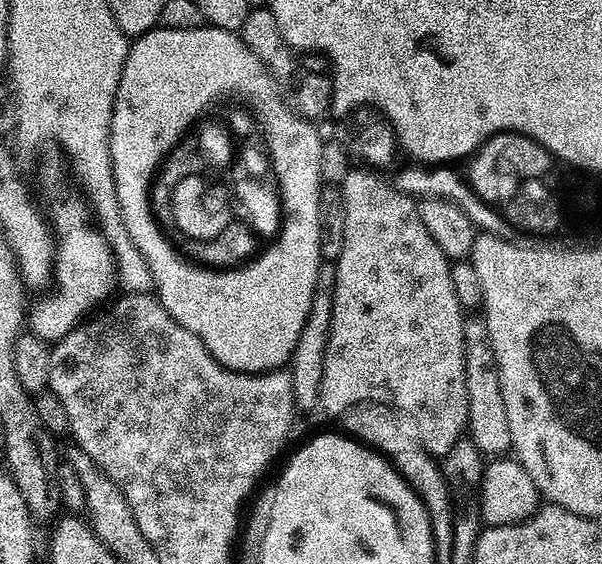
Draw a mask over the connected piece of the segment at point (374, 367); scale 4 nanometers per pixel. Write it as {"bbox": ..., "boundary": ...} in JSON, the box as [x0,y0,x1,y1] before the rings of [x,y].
{"bbox":[320,169,468,457],"boundary":[[[351,169],[348,177],[340,185],[344,201],[344,249],[340,249],[337,259],[336,289],[332,301],[332,329],[328,337],[328,345],[324,353],[324,377],[320,377],[321,410],[326,410],[334,417],[341,417],[347,409],[357,403],[386,403],[398,411],[408,413],[416,421],[416,429],[420,429],[420,441],[424,449],[435,457],[444,457],[467,434],[468,421],[468,385],[464,381],[464,308],[457,300],[456,290],[452,287],[451,260],[432,241],[432,233],[424,229],[424,221],[420,221],[418,204],[407,192],[394,187],[386,179],[381,179],[374,169]]]}

